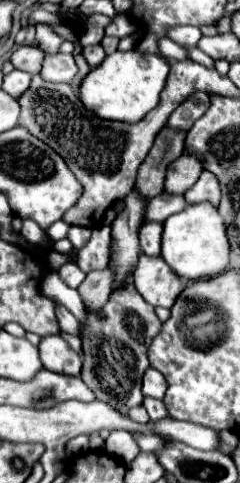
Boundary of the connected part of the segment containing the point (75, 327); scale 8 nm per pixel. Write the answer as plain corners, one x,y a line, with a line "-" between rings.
56,303
56,317
58,317
58,321
60,321
60,329
62,329
62,331
68,331
68,333
72,333
72,335
78,335
78,331
80,331
78,319
76,319
64,305
60,305
60,303

